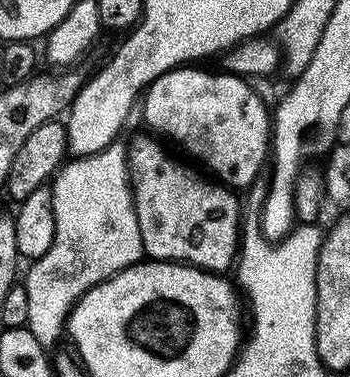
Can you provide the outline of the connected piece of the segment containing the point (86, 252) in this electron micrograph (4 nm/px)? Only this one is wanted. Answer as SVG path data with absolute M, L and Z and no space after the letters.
M114 142L90 156L70 159L53 177L51 195L55 210L55 242L51 242L51 250L47 250L43 258L28 265L29 273L23 276L27 290L27 327L31 334L35 334L35 342L47 350L53 350L57 339L63 336L69 314L84 292L138 263L143 256L133 190L129 182L129 158L124 143Z

